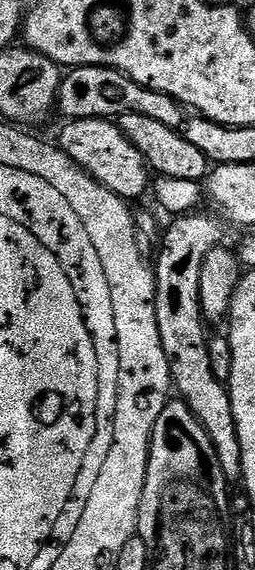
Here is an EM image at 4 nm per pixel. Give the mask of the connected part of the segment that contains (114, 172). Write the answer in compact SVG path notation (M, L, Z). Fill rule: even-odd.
M72 119L62 125L63 132L59 135L57 146L86 175L91 175L105 189L128 201L141 198L146 191L148 194L153 183L153 172L141 149L137 149L137 145L125 137L118 122L110 119Z

